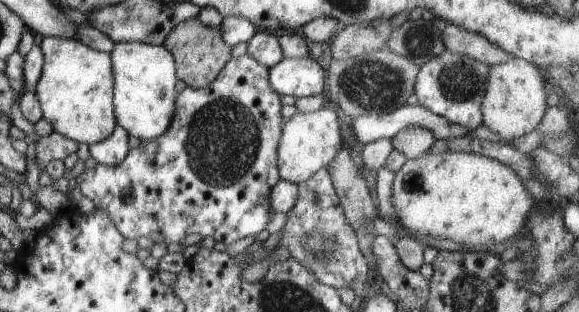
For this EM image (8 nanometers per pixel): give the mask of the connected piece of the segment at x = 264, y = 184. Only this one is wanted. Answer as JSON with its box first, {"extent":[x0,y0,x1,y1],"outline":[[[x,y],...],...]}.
{"extent":[75,54,283,246],"outline":[[[243,54],[238,58],[232,57],[227,66],[221,70],[221,74],[215,78],[213,84],[205,86],[203,89],[187,87],[177,96],[177,110],[173,116],[173,124],[169,124],[166,134],[161,134],[159,138],[141,141],[137,148],[130,150],[127,158],[119,166],[103,166],[98,164],[95,168],[87,168],[81,172],[75,182],[79,185],[79,190],[95,203],[95,207],[103,210],[103,214],[113,222],[114,226],[125,239],[140,239],[141,237],[151,238],[155,244],[163,243],[169,246],[171,243],[181,244],[183,240],[191,234],[199,234],[203,238],[211,238],[217,242],[230,245],[242,238],[257,236],[266,230],[269,220],[275,214],[271,210],[269,194],[273,186],[280,182],[278,176],[278,154],[277,148],[280,146],[281,130],[283,130],[283,118],[281,116],[281,100],[279,94],[271,88],[269,83],[269,66],[263,66],[249,54]]]}

